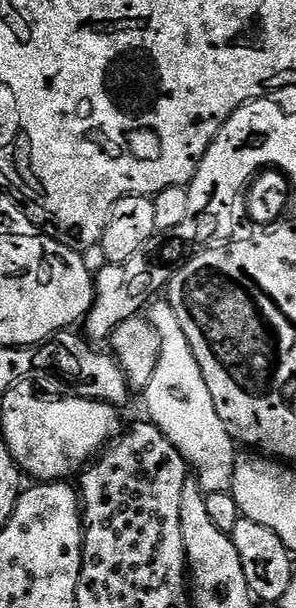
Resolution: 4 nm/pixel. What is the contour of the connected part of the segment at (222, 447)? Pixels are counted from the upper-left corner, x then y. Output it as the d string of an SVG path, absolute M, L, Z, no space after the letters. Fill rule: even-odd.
M154 302L149 305L148 319L150 325L158 331L162 340L160 346L160 362L156 364L156 374L152 374L152 382L144 389L146 396L146 412L149 423L155 424L159 430L180 450L192 469L193 479L197 480L203 493L229 492L234 478L234 462L236 459L236 441L230 437L224 422L220 422L220 414L216 414L216 402L212 402L212 394L208 394L208 385L204 383L204 374L200 370L200 362L196 362L196 354L192 354L192 346L188 346L188 338L184 338L184 329L180 326L180 318L176 318L176 310L168 302Z

